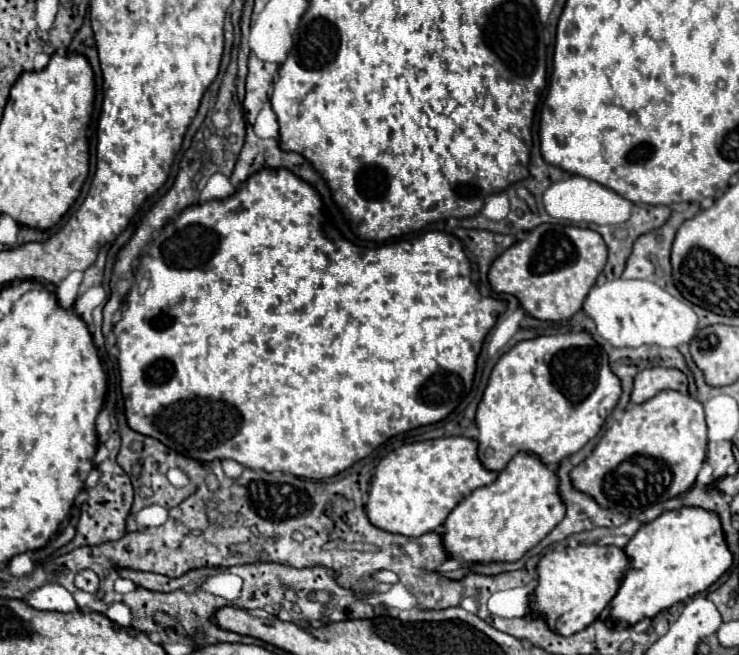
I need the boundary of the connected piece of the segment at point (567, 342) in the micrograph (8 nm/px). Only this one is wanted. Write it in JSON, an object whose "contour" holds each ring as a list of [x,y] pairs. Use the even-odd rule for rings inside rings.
{"contour":[[[578,331],[520,341],[494,365],[482,401],[478,403],[478,459],[488,471],[500,473],[516,453],[526,451],[538,455],[544,465],[558,467],[560,461],[578,453],[592,437],[596,437],[606,417],[616,407],[620,393],[620,379],[610,371],[606,351],[598,347],[588,333]]]}

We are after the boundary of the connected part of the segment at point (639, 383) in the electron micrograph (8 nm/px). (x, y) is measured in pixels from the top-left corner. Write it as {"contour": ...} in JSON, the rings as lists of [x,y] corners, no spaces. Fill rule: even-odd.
{"contour":[[[664,367],[644,369],[634,377],[630,403],[644,403],[664,389],[688,393],[688,383],[686,383],[684,373],[678,369],[664,369]]]}

